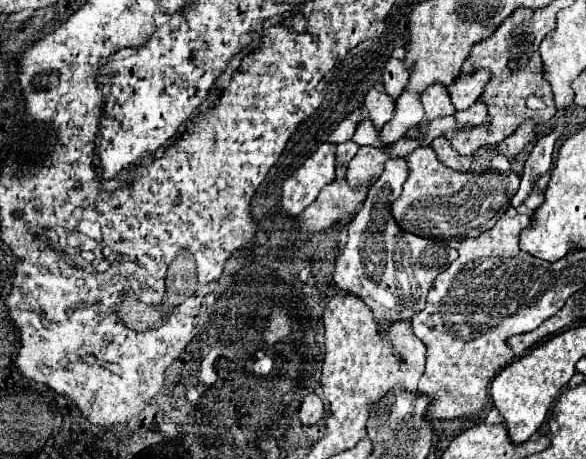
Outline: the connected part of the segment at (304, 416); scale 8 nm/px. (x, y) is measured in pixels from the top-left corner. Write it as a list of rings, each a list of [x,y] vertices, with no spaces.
[[[311,391],[303,403],[301,403],[301,409],[299,409],[299,417],[301,417],[301,423],[303,425],[313,425],[313,423],[319,423],[319,419],[323,417],[323,401],[319,399],[319,395],[315,391]]]

